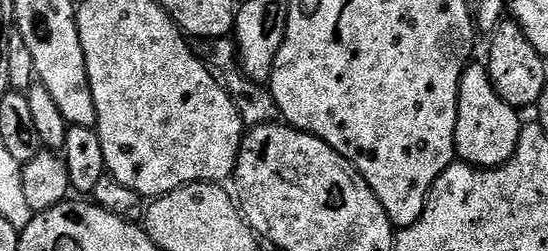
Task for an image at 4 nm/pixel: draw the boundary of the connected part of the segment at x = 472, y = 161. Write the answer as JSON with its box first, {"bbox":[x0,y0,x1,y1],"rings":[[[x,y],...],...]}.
{"bbox":[455,62,523,167],"rings":[[[470,62],[459,81],[457,120],[455,121],[456,158],[470,167],[501,167],[515,153],[523,126],[518,108],[507,105],[491,85],[489,68],[484,62]]]}

